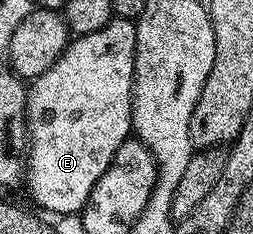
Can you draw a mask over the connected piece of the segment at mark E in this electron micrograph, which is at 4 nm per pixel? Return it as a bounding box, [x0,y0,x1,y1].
[26,16,136,215]

